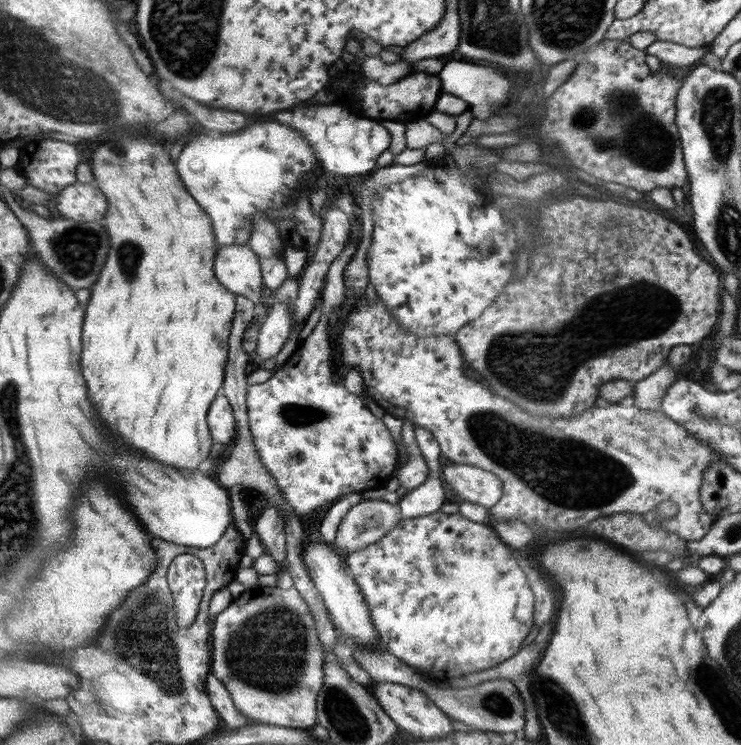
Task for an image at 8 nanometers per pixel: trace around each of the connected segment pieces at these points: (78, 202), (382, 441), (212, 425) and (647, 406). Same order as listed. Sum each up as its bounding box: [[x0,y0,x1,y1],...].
[[56,184,108,222],[247,220,398,516],[207,394,236,444],[633,360,676,410]]

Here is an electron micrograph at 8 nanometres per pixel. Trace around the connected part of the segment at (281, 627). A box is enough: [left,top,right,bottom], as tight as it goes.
[211,586,326,728]

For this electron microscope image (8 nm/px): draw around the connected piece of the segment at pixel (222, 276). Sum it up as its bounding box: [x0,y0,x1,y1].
[214,244,270,316]

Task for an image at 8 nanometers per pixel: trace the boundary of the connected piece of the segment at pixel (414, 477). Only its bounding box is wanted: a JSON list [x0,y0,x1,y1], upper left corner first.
[396,420,429,492]

